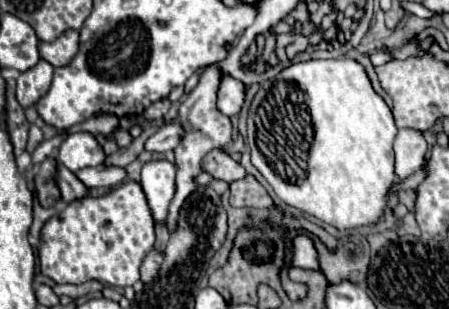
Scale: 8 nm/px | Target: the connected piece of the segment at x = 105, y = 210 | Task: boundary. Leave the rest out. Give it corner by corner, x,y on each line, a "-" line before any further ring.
127,179
105,195
71,201
43,225
39,237
41,273
51,277
55,283
85,283
95,279
113,287
127,287
139,281
141,261
145,259
145,253
153,249
153,245
155,245
155,223
147,197
139,181

